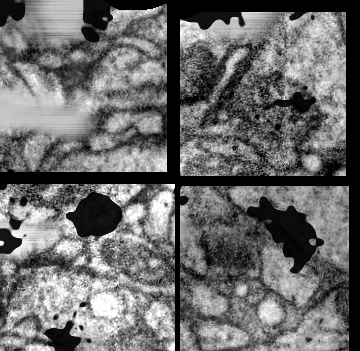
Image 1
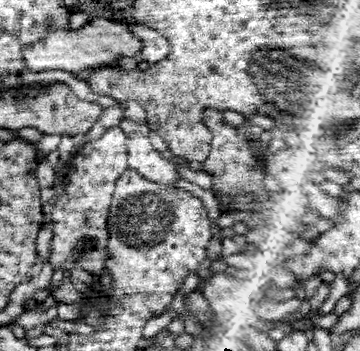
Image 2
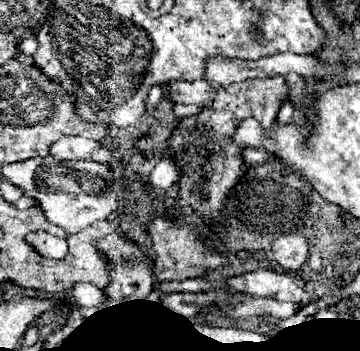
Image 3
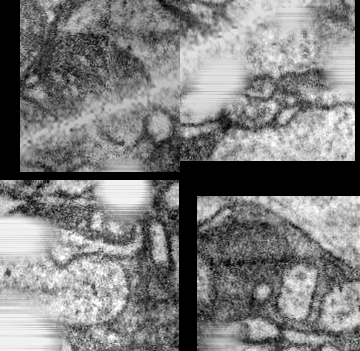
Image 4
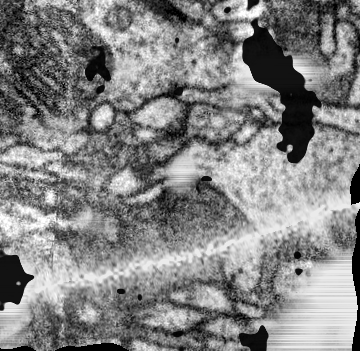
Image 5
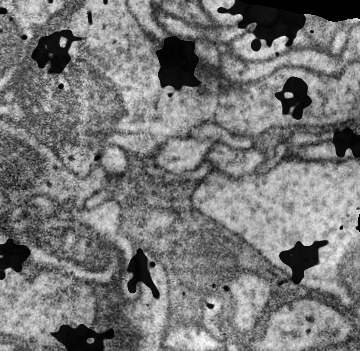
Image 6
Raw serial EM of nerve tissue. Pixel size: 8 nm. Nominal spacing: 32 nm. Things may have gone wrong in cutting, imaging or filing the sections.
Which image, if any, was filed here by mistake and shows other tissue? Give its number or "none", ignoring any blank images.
2

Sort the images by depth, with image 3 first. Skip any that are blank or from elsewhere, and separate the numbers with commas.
3, 5, 4, 6, 1

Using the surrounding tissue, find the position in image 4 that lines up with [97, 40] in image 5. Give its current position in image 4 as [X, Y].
[133, 63]

